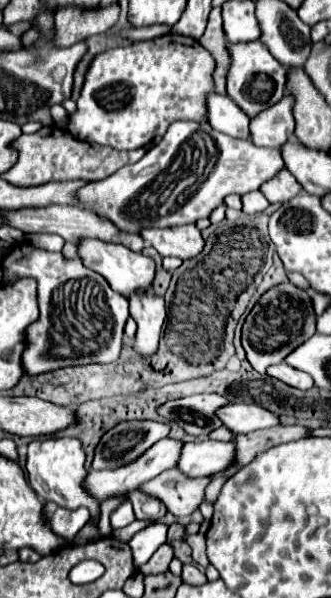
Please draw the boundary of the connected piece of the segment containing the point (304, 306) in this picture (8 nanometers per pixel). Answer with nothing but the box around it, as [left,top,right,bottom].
[241,281,315,375]

